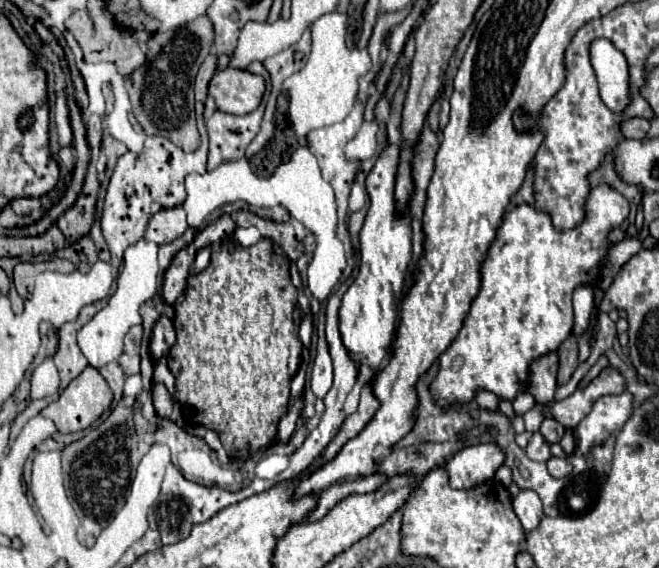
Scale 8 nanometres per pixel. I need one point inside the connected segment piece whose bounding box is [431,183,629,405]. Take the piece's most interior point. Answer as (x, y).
(523, 310)

